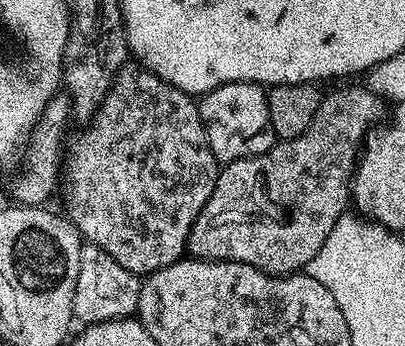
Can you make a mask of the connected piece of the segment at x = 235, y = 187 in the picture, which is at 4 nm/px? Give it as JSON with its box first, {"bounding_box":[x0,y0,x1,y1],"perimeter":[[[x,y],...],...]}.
{"bounding_box":[187,86,384,276],"perimeter":[[[366,86],[339,88],[320,99],[317,114],[313,122],[309,122],[309,130],[305,130],[305,134],[279,140],[265,154],[222,165],[213,194],[209,194],[209,202],[205,202],[201,214],[197,214],[197,222],[193,222],[193,230],[187,239],[187,252],[196,260],[241,262],[271,276],[290,276],[306,269],[321,246],[325,246],[329,230],[333,230],[335,223],[348,211],[360,149],[371,129],[384,119],[383,107],[383,97]]]}

